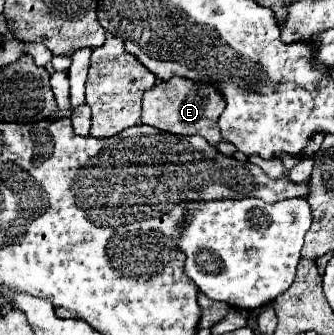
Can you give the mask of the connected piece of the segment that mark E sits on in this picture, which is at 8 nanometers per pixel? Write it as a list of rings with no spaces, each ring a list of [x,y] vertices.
[[[171,77],[169,81],[159,83],[149,91],[145,91],[141,123],[175,135],[201,135],[211,145],[217,145],[223,141],[217,127],[217,119],[223,113],[223,109],[225,109],[225,101],[221,93],[215,91],[213,87],[207,87],[205,83],[187,81],[183,77]]]

